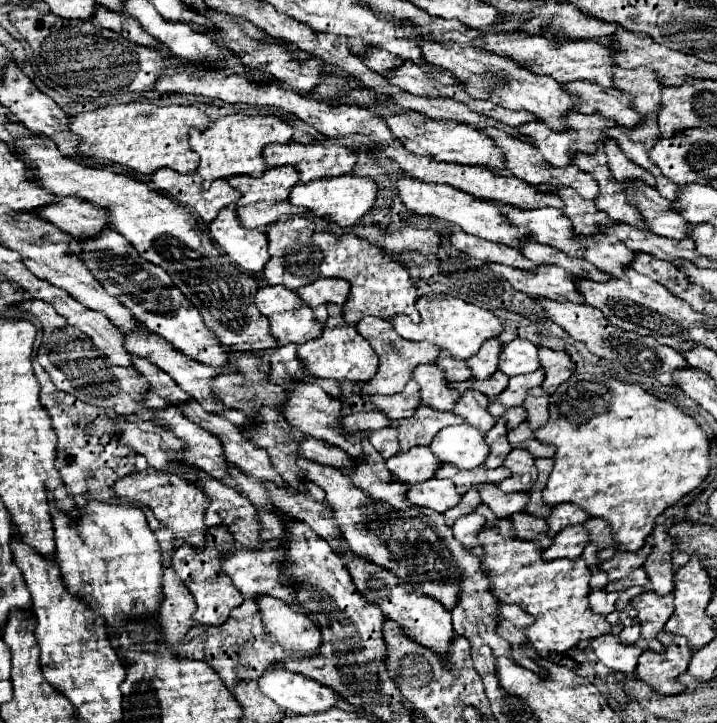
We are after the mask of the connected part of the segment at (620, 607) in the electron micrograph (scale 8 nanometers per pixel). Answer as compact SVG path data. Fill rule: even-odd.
M650 583L648 586L645 587L629 587L625 591L621 592L618 601L616 602L616 610L619 612L626 612L629 615L631 609L634 608L631 606L631 600L638 596L639 594L643 593L645 590L651 590ZM649 586L649 587L648 587Z

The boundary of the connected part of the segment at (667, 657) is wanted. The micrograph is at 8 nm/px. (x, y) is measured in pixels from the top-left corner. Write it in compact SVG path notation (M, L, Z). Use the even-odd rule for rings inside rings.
M683 636L665 638L665 652L645 650L639 656L639 664L635 674L649 684L657 694L679 694L685 690L683 684L677 682L677 676L683 674L691 660L691 648Z

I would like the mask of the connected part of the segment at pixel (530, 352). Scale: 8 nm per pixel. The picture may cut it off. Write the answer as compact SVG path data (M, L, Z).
M513 340L505 344L501 350L501 360L499 360L499 370L507 376L517 376L517 374L529 374L539 368L539 358L537 358L537 346L529 340Z

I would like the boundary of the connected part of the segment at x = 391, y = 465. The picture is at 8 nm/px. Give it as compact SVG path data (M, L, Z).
M417 446L405 454L399 452L397 456L387 458L385 466L393 474L393 480L411 488L423 480L429 480L441 462L431 454L427 446Z

